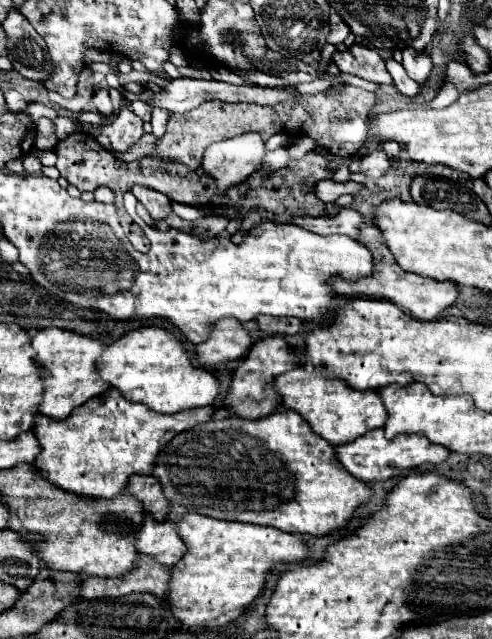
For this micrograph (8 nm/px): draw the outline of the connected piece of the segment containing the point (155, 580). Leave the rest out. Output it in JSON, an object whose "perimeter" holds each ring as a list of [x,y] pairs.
{"perimeter":[[[142,556],[140,566],[118,578],[84,578],[80,598],[120,598],[132,592],[150,592],[160,598],[168,594],[172,568],[162,566],[154,556]]]}

